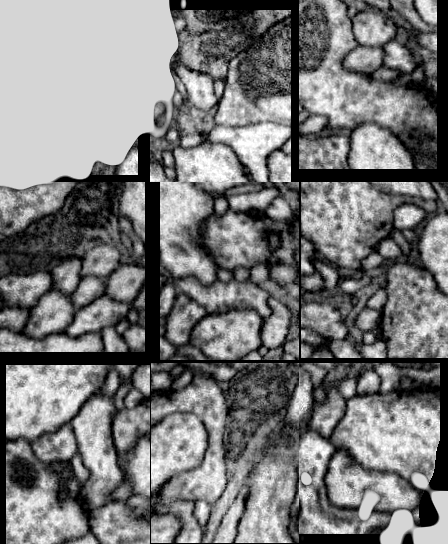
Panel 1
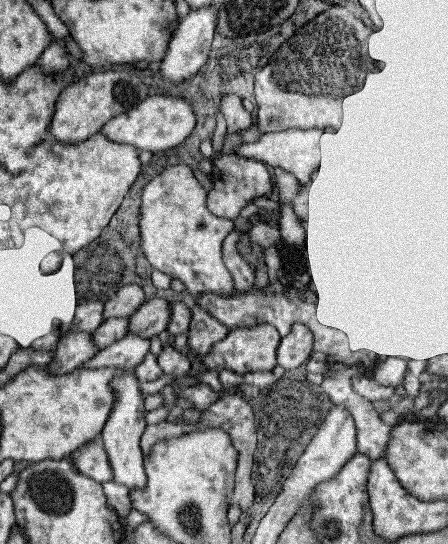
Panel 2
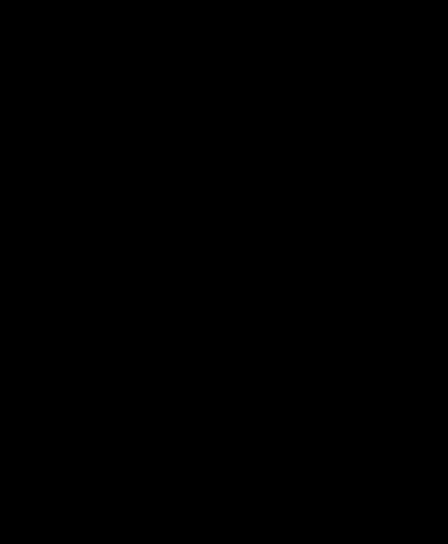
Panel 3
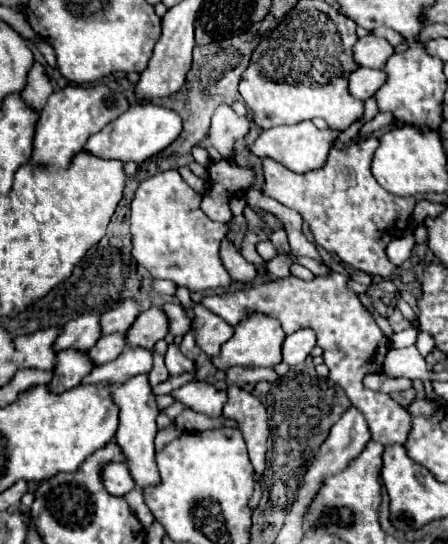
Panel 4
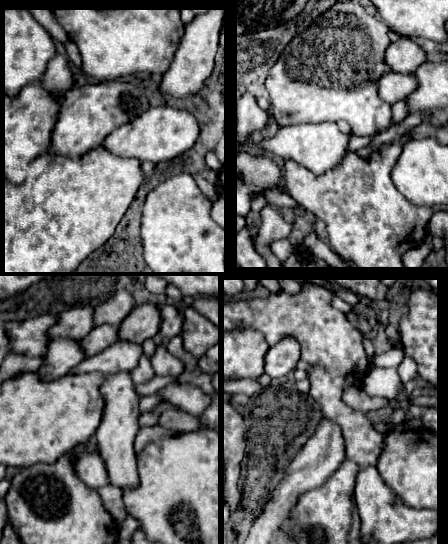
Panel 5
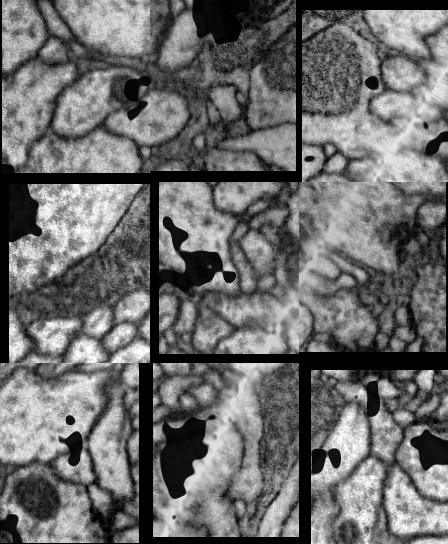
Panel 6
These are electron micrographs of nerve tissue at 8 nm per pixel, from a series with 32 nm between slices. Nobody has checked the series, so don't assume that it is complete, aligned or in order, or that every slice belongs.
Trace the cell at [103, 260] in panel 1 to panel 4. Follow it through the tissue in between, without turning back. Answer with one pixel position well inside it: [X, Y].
[116, 321]

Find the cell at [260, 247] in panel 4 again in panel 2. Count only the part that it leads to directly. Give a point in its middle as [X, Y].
[273, 258]

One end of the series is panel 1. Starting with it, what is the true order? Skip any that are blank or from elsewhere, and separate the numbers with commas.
1, 6, 2, 5, 4

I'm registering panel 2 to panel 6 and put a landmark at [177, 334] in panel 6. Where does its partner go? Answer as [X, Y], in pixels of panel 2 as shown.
[171, 337]

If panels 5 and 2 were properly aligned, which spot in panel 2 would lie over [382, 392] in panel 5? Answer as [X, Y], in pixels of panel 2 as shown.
[394, 384]

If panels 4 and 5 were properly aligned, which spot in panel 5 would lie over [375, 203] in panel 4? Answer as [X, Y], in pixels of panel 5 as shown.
[392, 209]

